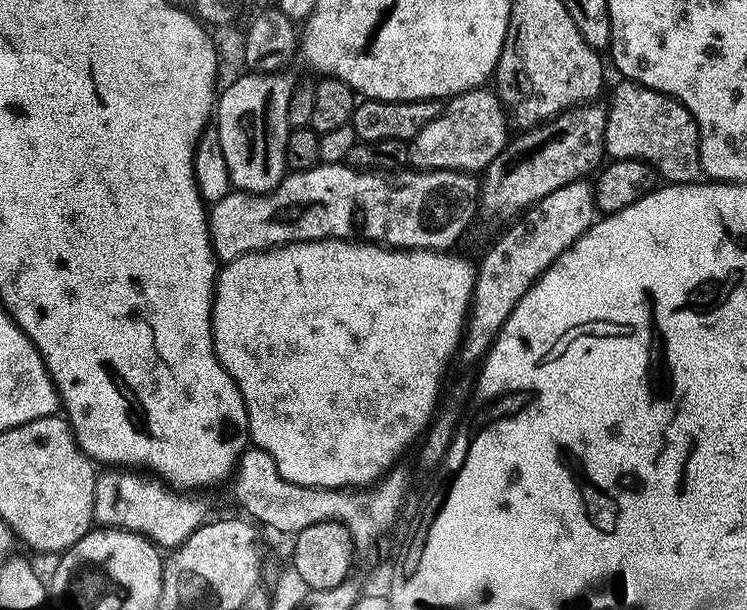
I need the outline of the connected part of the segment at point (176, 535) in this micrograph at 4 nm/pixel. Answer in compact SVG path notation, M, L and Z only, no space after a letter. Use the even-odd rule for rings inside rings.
M112 466L96 477L95 523L105 528L137 532L145 540L151 540L157 549L171 550L186 542L186 538L190 538L190 534L194 534L194 530L209 519L208 504L200 496L203 495L177 490L155 474Z

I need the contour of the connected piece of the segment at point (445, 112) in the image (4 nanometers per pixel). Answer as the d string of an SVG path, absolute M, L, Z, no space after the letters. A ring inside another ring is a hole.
M481 86L472 88L469 92L459 92L457 96L451 97L441 107L438 118L430 122L421 132L415 133L411 138L412 152L410 148L410 160L420 170L454 170L455 172L470 172L473 174L483 173L488 163L504 149L504 145L510 139L510 120L506 115L506 109L500 102L491 87Z

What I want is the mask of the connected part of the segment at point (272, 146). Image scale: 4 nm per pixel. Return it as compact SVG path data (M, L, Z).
M279 71L245 75L219 93L214 105L214 129L229 168L231 187L242 192L267 194L273 192L286 175L288 107L294 80Z

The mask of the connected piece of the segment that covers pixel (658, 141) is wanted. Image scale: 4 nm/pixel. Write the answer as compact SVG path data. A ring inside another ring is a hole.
M621 79L620 85L606 100L608 117L604 150L612 160L644 160L656 169L657 173L669 184L690 184L701 175L700 170L700 131L696 119L672 96L658 90L650 90L633 80Z

